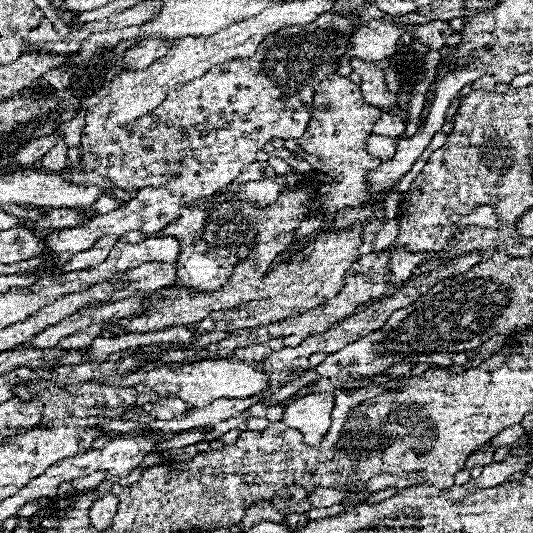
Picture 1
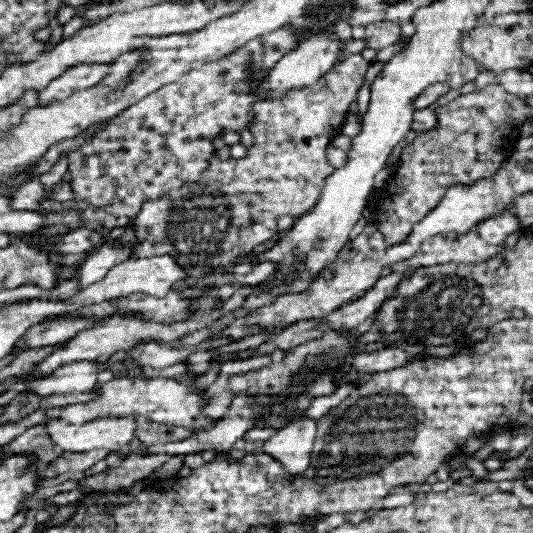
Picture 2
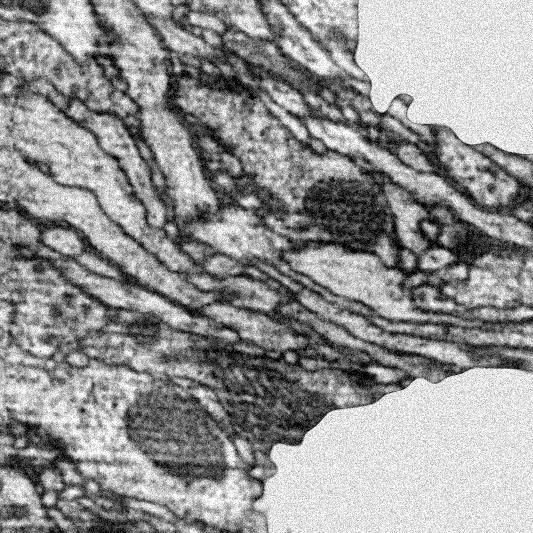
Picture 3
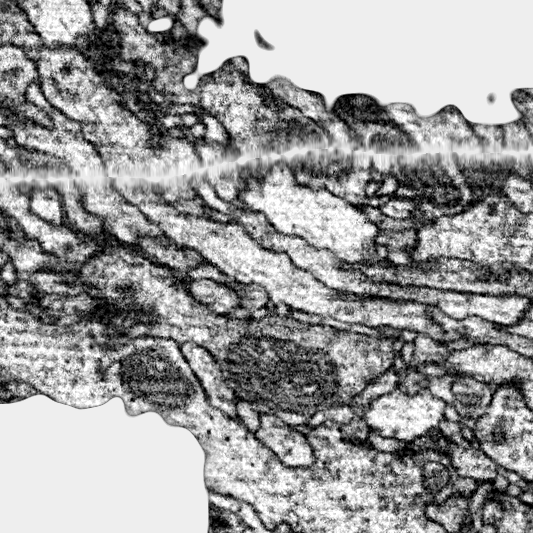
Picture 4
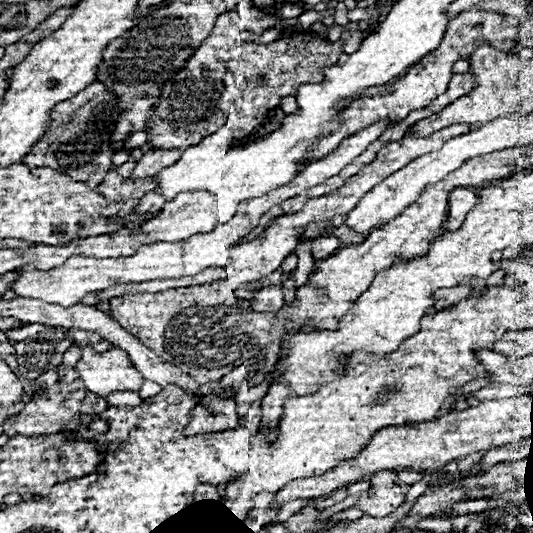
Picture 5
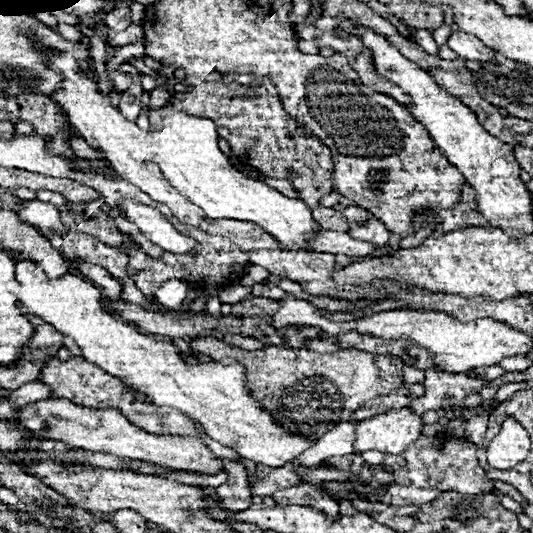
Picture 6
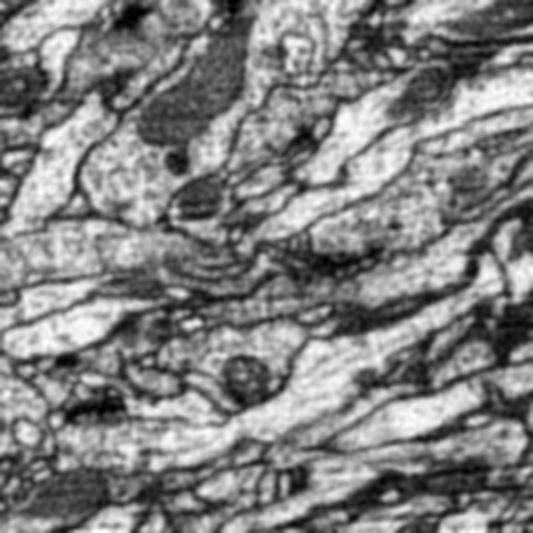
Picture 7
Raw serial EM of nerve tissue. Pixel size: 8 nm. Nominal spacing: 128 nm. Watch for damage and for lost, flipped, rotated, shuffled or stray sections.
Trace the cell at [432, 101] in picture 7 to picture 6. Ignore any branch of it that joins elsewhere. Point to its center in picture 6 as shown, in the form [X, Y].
[187, 148]

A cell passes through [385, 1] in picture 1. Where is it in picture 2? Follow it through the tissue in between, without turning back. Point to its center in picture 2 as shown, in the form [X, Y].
[367, 1]

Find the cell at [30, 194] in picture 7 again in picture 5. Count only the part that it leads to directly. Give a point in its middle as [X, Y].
[65, 63]

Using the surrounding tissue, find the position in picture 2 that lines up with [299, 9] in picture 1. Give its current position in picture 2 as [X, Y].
[262, 10]

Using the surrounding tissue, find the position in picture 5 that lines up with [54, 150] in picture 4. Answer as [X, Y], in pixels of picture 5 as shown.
[437, 140]

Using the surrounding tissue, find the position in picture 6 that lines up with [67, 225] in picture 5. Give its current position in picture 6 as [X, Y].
[438, 285]

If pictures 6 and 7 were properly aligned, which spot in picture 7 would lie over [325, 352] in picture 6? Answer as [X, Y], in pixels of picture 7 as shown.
[238, 329]

